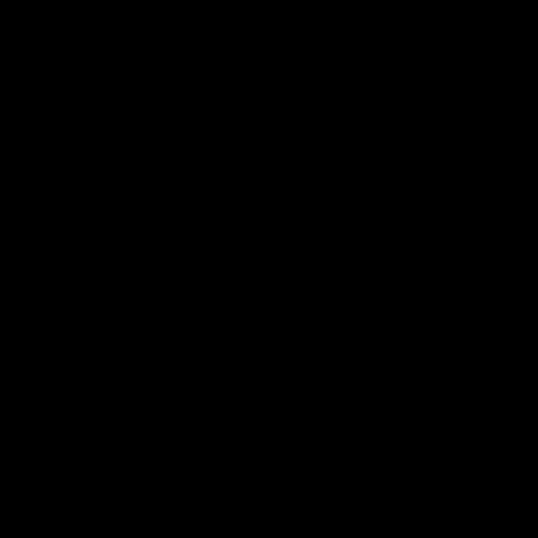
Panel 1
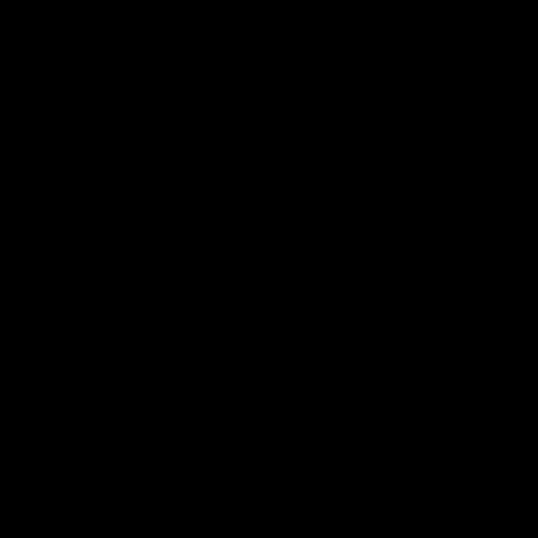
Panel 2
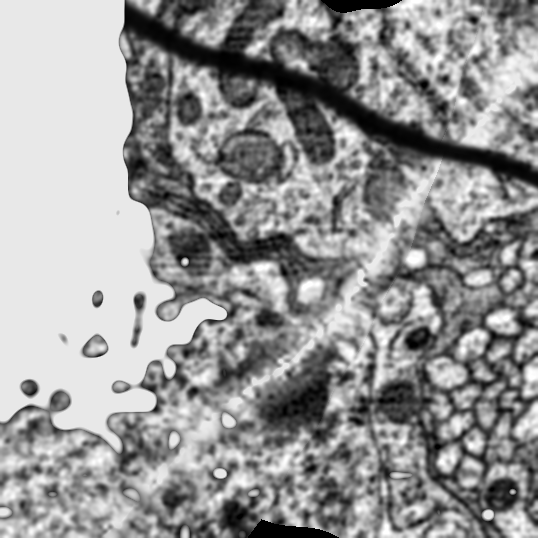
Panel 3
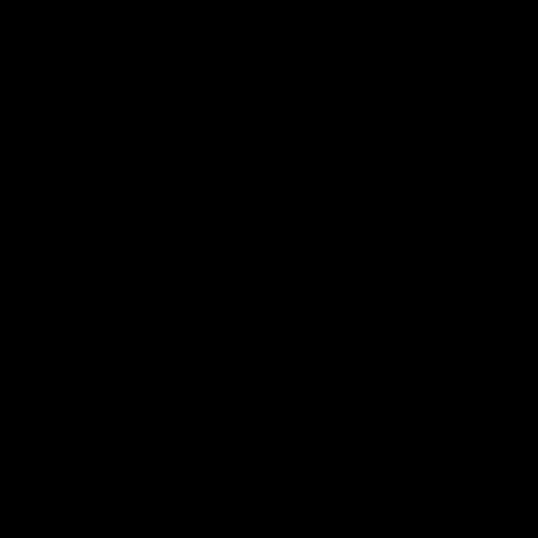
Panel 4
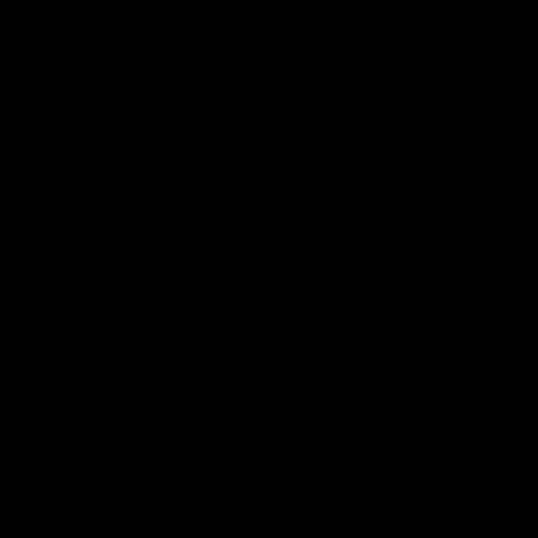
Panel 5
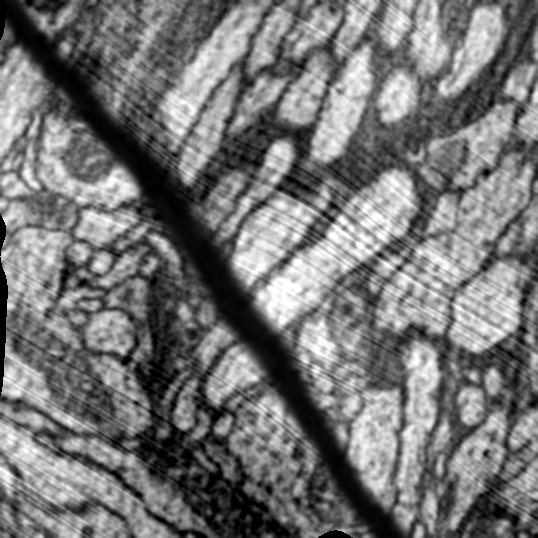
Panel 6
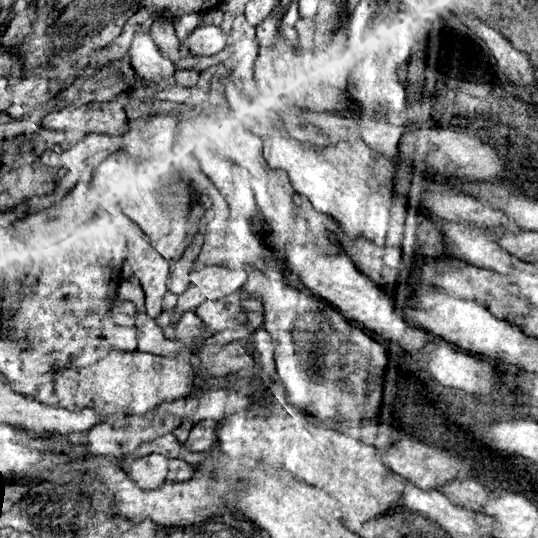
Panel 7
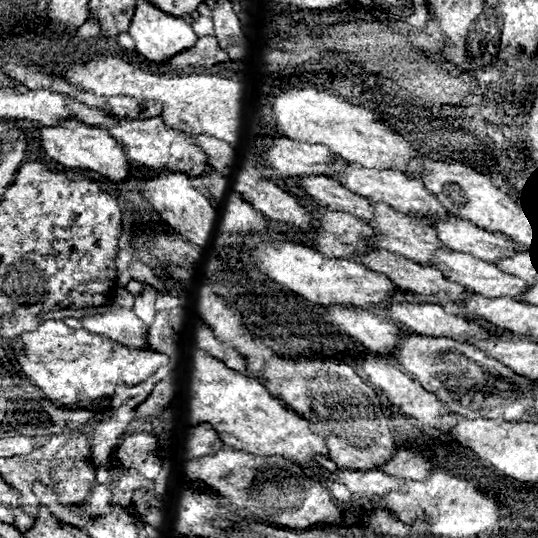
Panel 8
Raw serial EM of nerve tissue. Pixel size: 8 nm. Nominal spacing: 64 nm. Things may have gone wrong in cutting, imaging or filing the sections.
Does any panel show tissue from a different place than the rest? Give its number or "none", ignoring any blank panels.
3

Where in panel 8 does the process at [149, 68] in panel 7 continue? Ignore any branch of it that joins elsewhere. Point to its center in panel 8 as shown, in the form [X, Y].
[159, 36]

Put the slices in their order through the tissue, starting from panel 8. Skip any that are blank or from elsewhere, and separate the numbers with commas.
8, 6, 7

